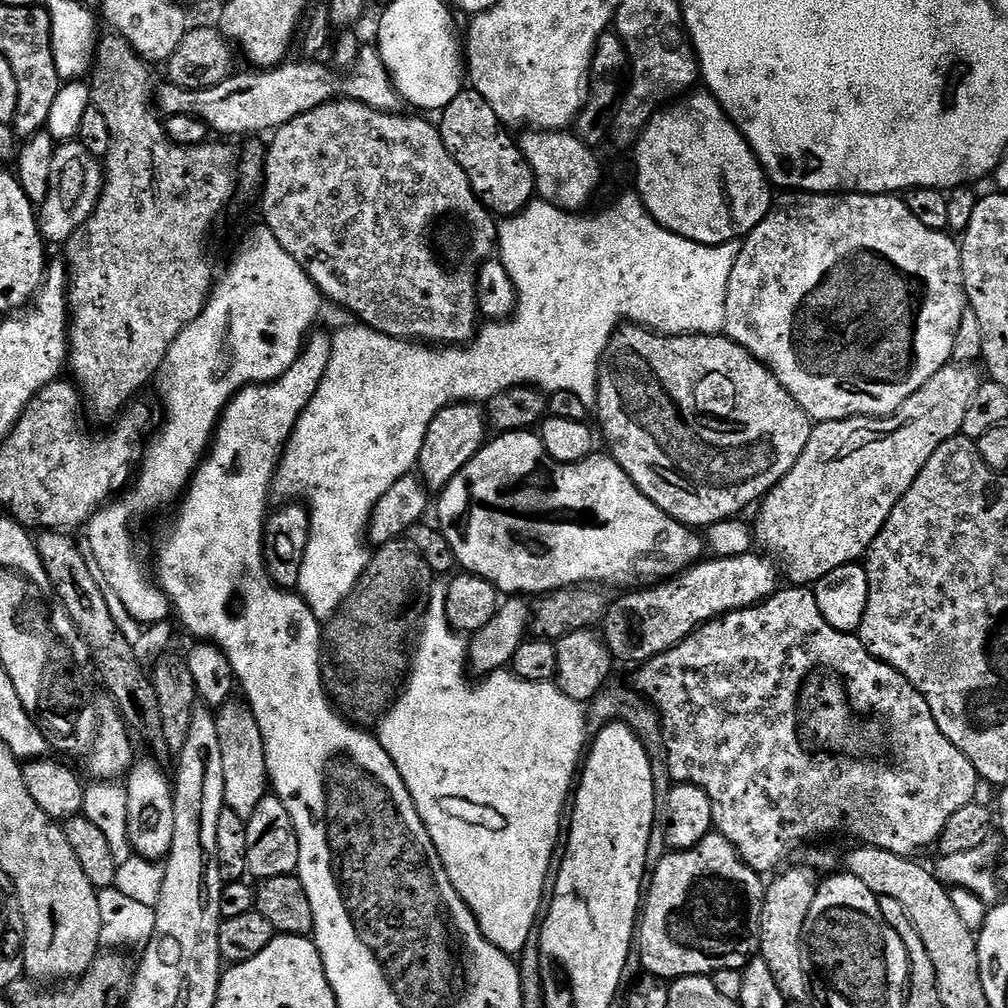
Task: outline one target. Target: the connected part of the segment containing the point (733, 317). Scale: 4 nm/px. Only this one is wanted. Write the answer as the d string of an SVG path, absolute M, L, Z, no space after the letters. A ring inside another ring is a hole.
M789 191L787 194L784 194L781 200L779 197L773 203L772 207L764 215L764 220L758 222L756 229L743 237L740 253L738 254L738 262L734 262L734 270L730 270L730 282L726 290L726 322L724 323L723 335L734 341L734 343L742 345L750 355L756 357L765 368L774 373L780 385L791 394L794 402L798 402L798 406L802 406L804 413L813 422L851 420L853 416L870 416L873 418L891 416L893 412L898 411L902 407L906 402L906 398L910 398L923 384L930 382L930 378L934 378L934 374L938 374L938 370L947 368L952 359L954 334L958 334L958 322L962 322L962 314L966 307L966 297L964 294L962 262L960 261L960 246L955 239L952 241L951 238L953 239L947 231L939 232L938 230L930 230L926 226L922 226L922 222L918 222L918 218L914 218L914 214L910 214L910 210L906 210L903 199L896 194L821 194L819 192Z

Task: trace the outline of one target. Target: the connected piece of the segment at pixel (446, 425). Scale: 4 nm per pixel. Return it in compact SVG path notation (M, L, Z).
M475 403L452 404L442 409L430 422L430 430L426 430L426 438L420 447L418 461L418 475L424 482L429 493L439 494L444 487L457 476L469 460L473 460L480 453L486 443L486 416L480 412Z

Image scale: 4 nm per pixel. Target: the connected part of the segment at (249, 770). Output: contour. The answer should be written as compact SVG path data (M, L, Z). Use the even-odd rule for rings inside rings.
M240 698L227 700L215 713L215 720L218 742L221 743L222 777L225 779L224 803L234 814L250 817L270 788L262 730L258 730L251 708Z

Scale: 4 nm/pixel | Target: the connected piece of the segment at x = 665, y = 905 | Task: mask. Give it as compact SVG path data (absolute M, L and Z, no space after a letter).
M709 834L706 838L702 838L702 842L698 842L698 846L693 848L672 850L667 854L669 856L664 856L657 862L656 869L654 869L655 864L651 869L650 883L647 885L646 895L642 900L642 915L638 920L638 956L640 952L640 964L645 968L646 971L644 972L649 977L657 977L664 982L671 982L681 980L684 976L711 977L722 970L747 968L752 960L757 959L760 950L760 927L762 926L762 906L764 905L766 887L761 873L750 870L750 866L746 866L746 862L738 854L738 850L734 850L734 846L730 842L726 842L726 838L719 834Z

